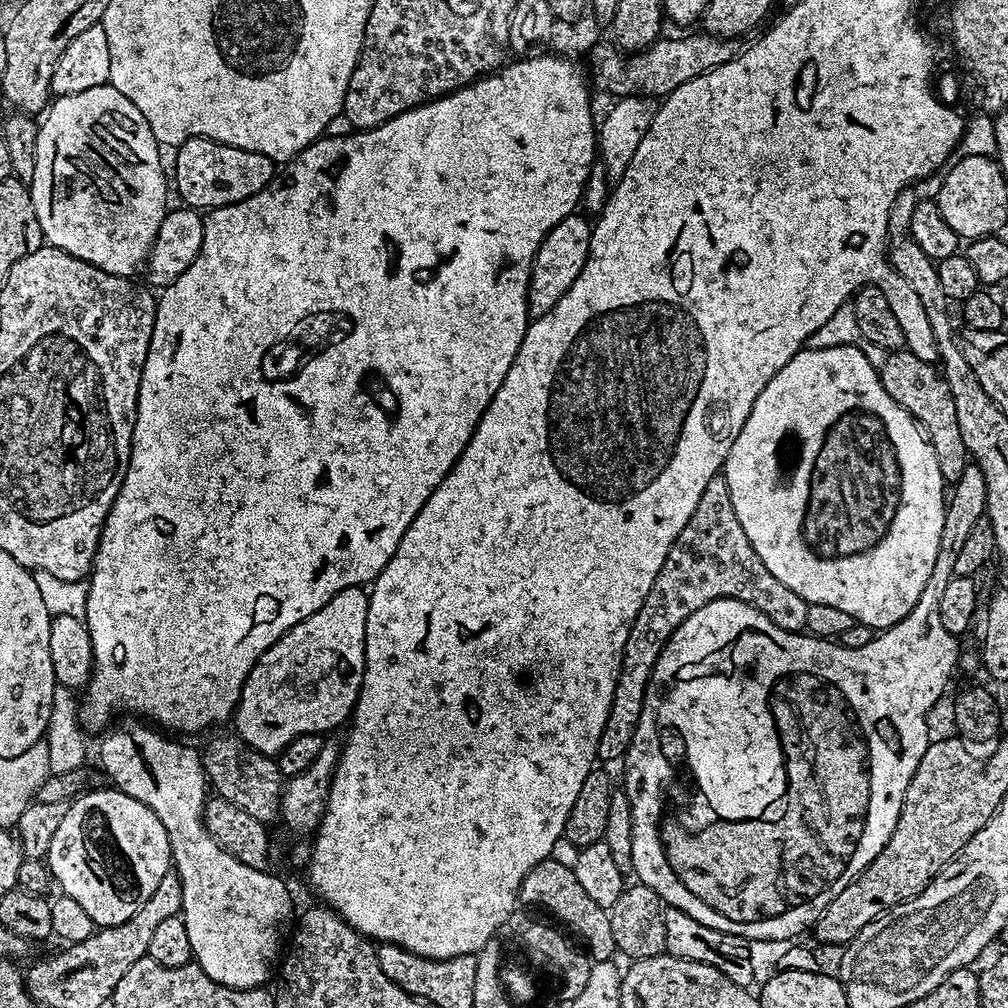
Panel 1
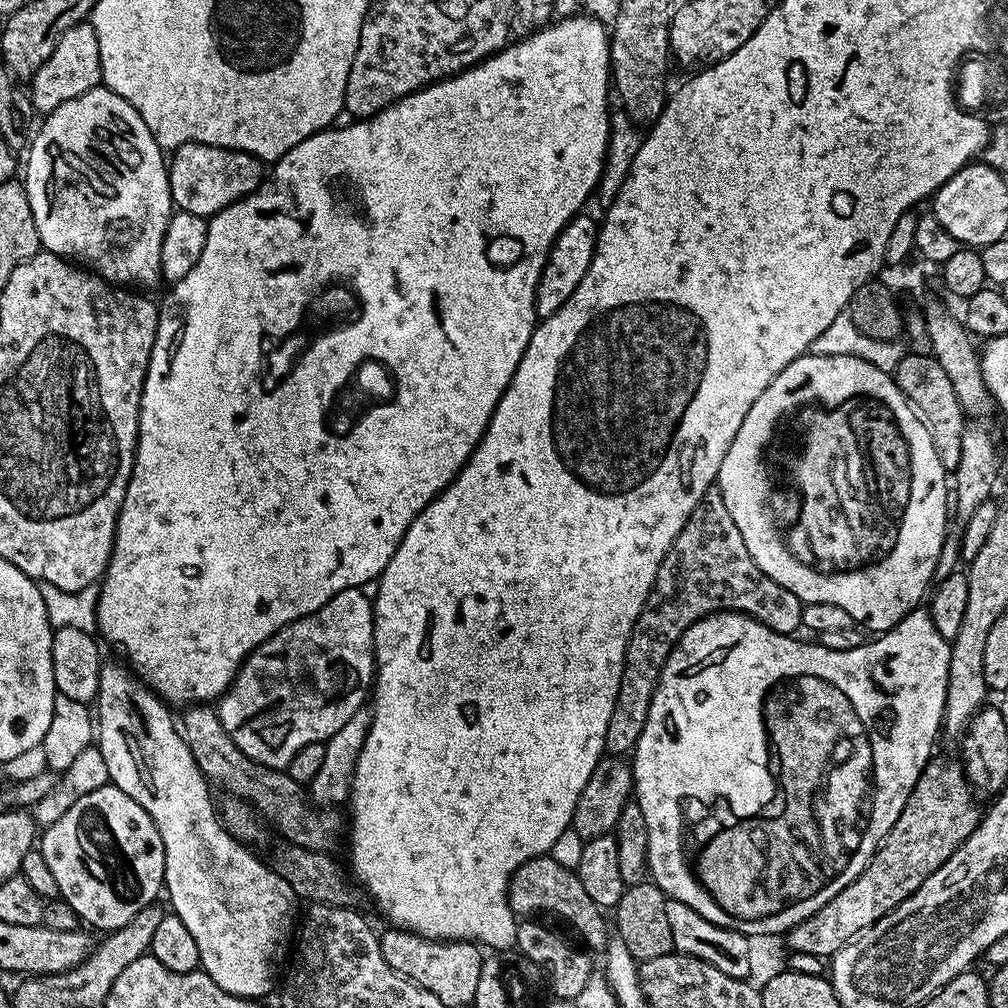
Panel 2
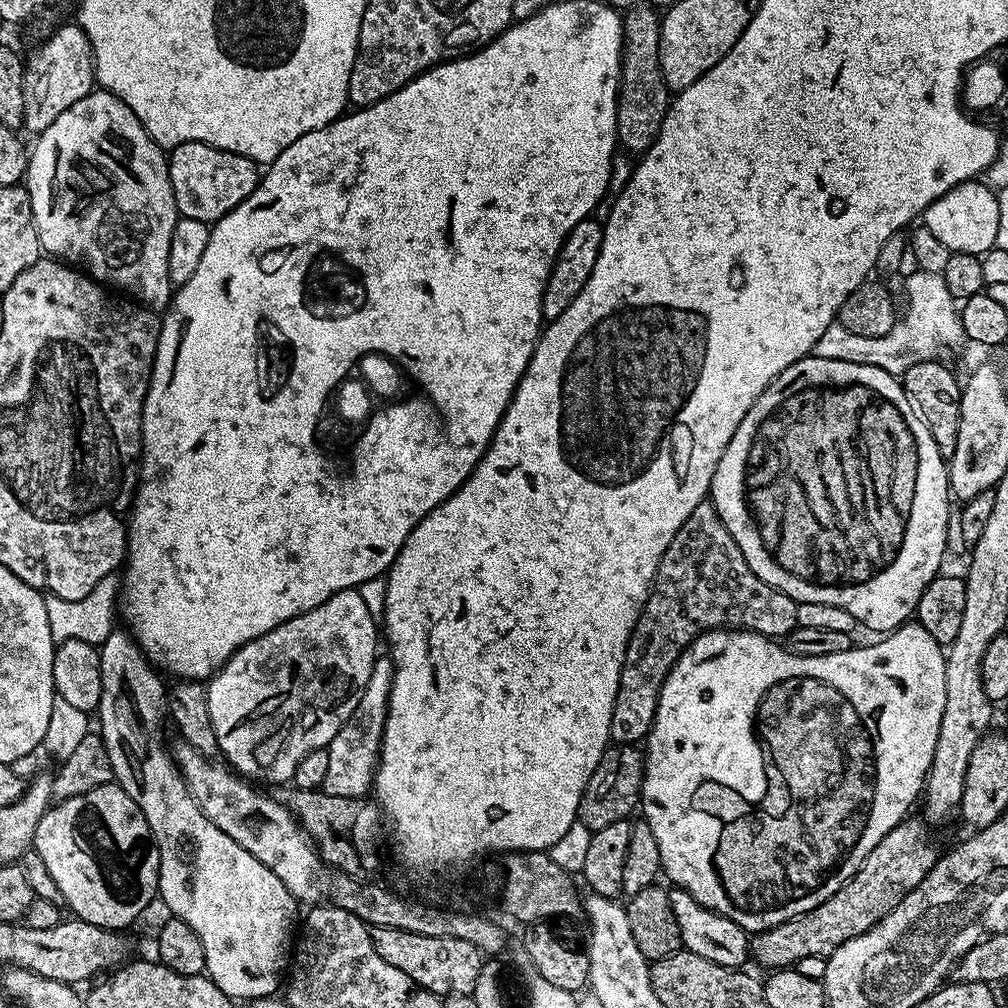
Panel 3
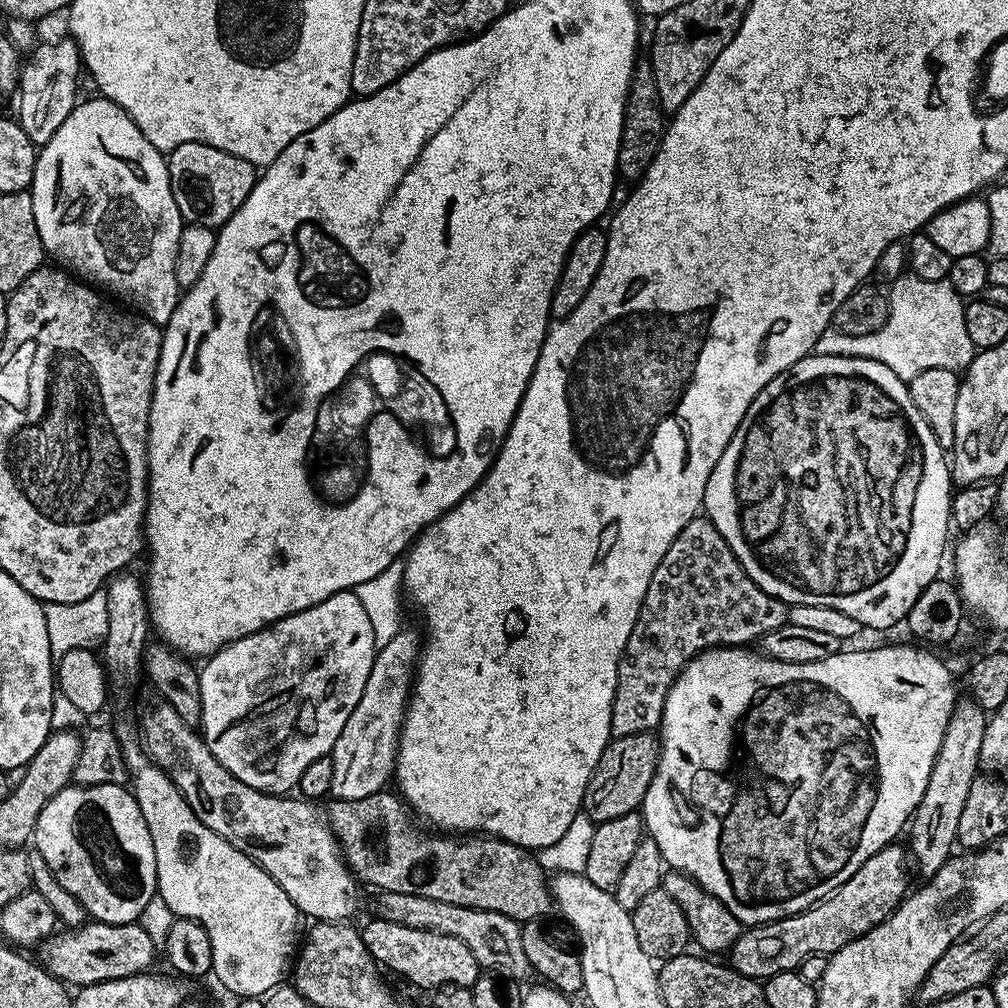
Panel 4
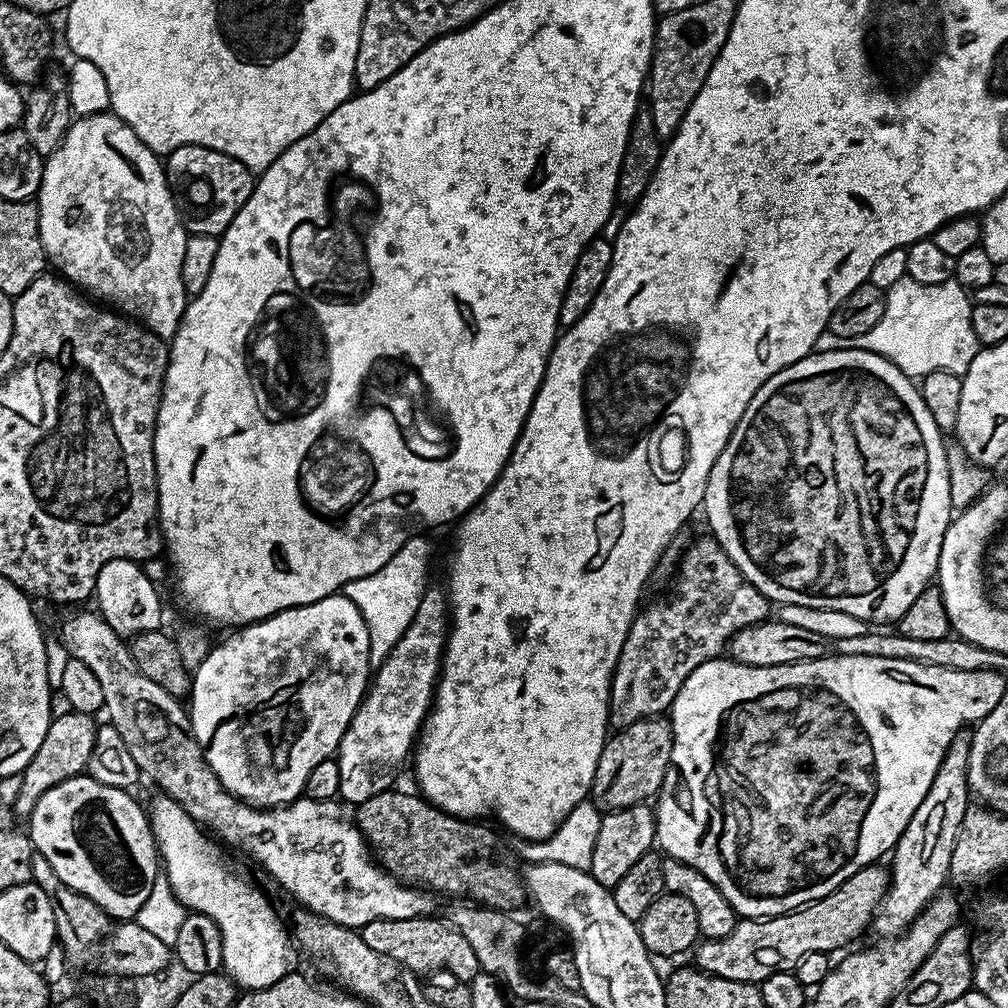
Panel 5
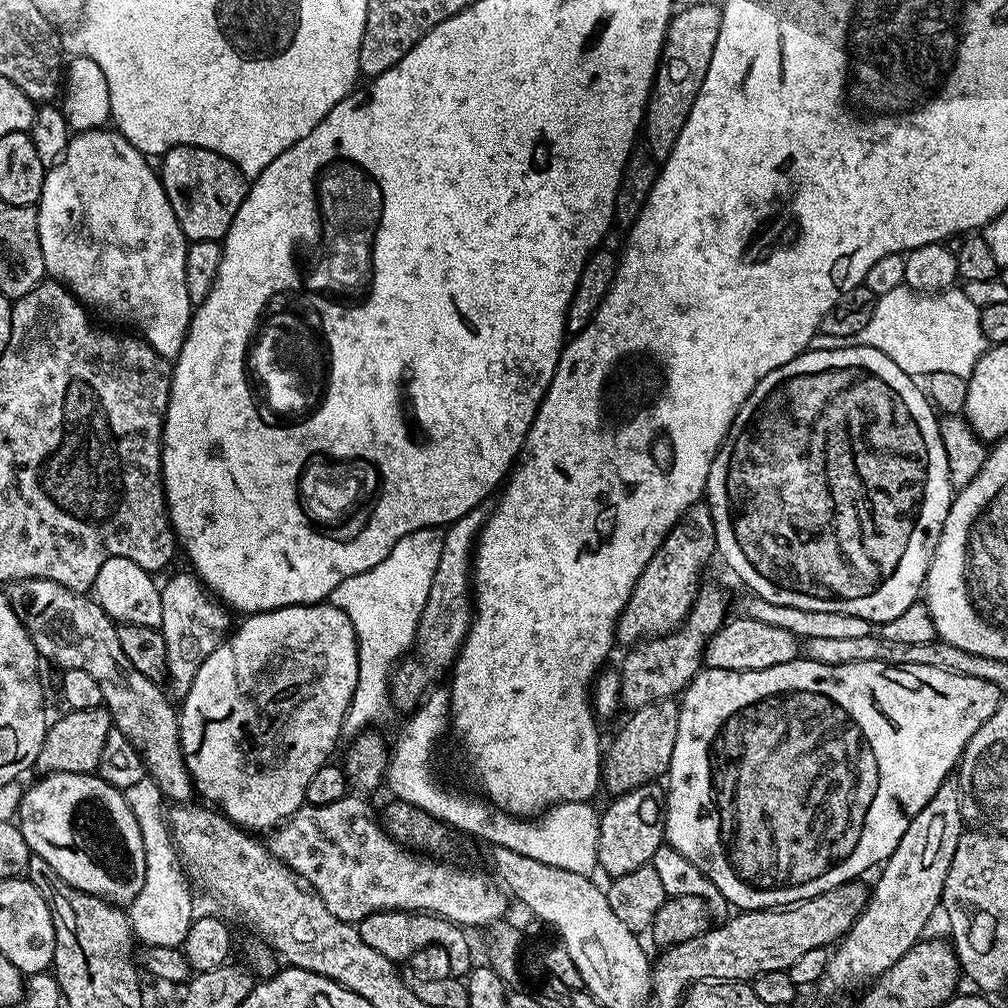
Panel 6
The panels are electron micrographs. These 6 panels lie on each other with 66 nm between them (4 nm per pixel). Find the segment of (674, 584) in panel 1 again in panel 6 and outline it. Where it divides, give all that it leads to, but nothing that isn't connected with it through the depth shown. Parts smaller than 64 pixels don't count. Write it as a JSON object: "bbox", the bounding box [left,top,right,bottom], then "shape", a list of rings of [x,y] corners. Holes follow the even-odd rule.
{"bbox":[618,587,728,710],"shape":[[[701,587],[696,601],[679,628],[642,640],[627,649],[624,661],[618,665],[620,673],[620,703],[628,710],[650,706],[650,702],[679,697],[696,673],[701,671],[704,645],[708,637],[726,623],[728,600],[720,588]]]}

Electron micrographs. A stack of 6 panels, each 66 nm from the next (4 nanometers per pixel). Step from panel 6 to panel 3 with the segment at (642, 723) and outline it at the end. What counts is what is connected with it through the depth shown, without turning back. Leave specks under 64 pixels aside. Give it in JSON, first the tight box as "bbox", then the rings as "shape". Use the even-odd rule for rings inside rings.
{"bbox":[578,744,644,833],"shape":[[[618,744],[605,751],[604,759],[594,770],[590,782],[578,806],[578,824],[589,833],[602,830],[619,820],[628,820],[641,803],[640,785],[644,782],[644,756],[639,747],[631,744]]]}

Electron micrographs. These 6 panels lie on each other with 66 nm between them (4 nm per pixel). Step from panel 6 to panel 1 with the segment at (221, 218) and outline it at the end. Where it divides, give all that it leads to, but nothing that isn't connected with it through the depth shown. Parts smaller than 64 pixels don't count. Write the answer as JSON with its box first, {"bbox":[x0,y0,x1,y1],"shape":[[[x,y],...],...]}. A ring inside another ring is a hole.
{"bbox":[175,136,278,210],"shape":[[[205,136],[190,138],[185,144],[179,145],[175,152],[175,195],[177,192],[187,207],[197,210],[211,210],[242,202],[262,191],[278,172],[277,165],[270,158],[266,158],[266,154],[235,148]]]}

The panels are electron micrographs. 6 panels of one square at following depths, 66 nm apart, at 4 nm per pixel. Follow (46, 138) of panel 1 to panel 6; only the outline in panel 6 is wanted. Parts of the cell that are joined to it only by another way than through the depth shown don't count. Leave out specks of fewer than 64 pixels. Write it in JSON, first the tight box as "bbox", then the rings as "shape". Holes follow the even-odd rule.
{"bbox":[36,127,194,358],"shape":[[[111,127],[90,129],[88,132],[76,132],[69,139],[68,149],[64,151],[64,158],[53,168],[47,169],[42,186],[42,194],[36,217],[38,218],[38,234],[42,242],[42,258],[44,259],[45,273],[56,283],[64,285],[81,304],[89,309],[101,312],[108,320],[117,320],[125,324],[125,329],[131,330],[145,340],[158,355],[165,358],[175,358],[182,350],[182,342],[188,333],[188,327],[192,321],[194,305],[186,294],[186,254],[189,241],[180,228],[178,218],[166,198],[166,190],[160,185],[160,177],[157,169],[150,165],[149,157],[136,149],[120,132]]]}

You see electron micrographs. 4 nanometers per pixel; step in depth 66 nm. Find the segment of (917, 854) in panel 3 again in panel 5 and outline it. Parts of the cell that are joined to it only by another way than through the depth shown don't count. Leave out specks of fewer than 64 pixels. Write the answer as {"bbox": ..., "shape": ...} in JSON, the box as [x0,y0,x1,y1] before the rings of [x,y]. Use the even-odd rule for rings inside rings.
{"bbox":[695,866,890,985],"shape":[[[869,866],[850,874],[842,886],[793,912],[763,920],[737,919],[734,930],[730,930],[726,938],[704,940],[695,949],[695,967],[718,978],[759,985],[761,980],[770,978],[770,974],[795,970],[806,954],[835,954],[839,948],[847,949],[852,946],[847,944],[854,943],[867,928],[869,931],[876,913],[881,911],[884,896],[888,893],[890,872],[887,867],[880,867]]]}

